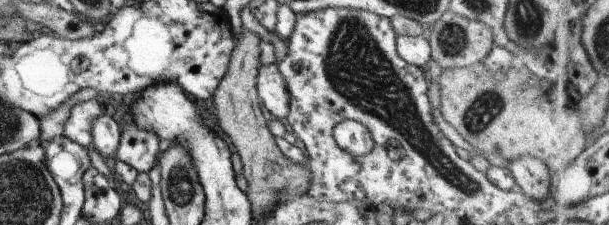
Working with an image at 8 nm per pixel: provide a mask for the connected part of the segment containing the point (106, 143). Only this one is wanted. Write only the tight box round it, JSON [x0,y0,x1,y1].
[92,112,121,160]

